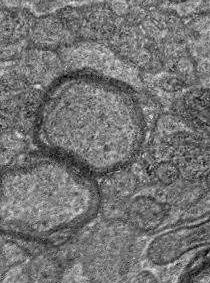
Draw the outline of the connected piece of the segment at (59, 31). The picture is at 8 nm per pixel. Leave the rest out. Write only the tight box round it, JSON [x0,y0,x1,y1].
[29,16,78,50]

